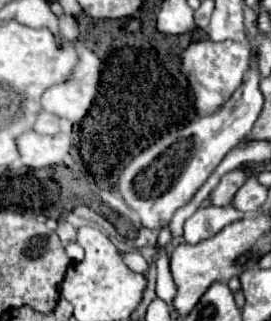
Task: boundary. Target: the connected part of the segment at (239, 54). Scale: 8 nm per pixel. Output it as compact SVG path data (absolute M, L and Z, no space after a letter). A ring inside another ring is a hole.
M201 41L201 43L191 43L183 51L181 71L187 77L191 91L195 93L195 107L199 115L215 113L231 97L231 93L241 85L249 61L251 61L251 49L235 41L223 41L223 43Z

